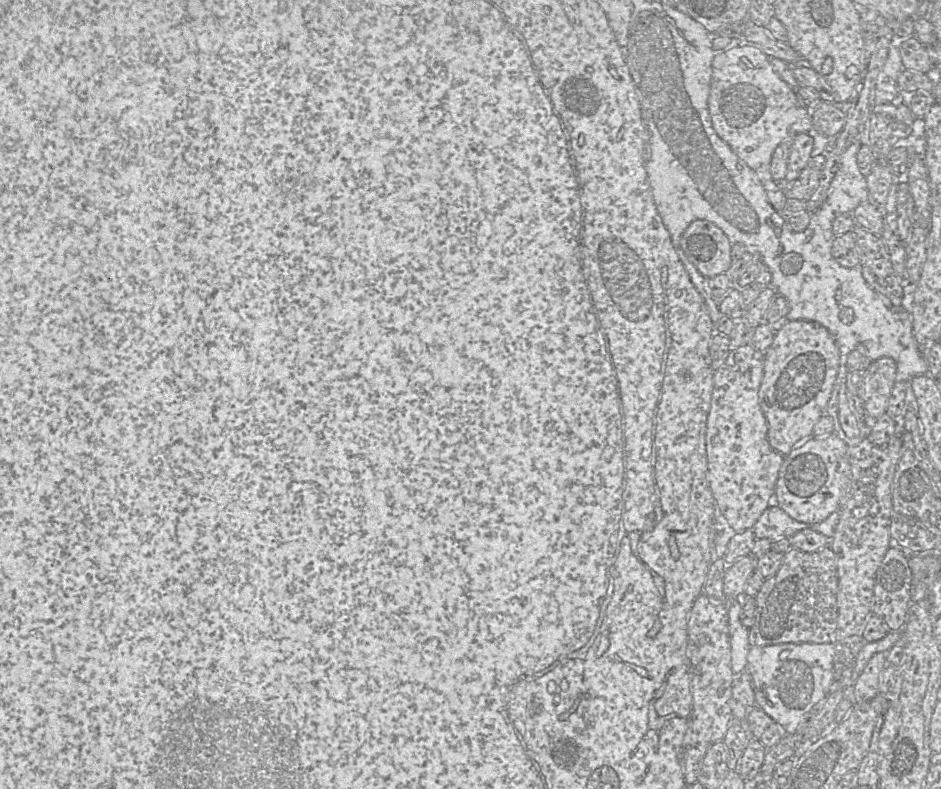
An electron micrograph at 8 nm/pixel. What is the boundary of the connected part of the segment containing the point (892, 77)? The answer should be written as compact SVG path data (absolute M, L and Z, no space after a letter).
M891 45L885 64L876 80L873 101L875 105L899 100L900 90L897 86L897 79L903 69L905 68L902 64L899 47Z

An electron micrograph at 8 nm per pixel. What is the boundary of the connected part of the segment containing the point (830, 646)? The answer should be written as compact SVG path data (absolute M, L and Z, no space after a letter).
M729 599L729 628L731 642L731 666L735 676L747 670L751 676L756 705L782 726L786 734L795 733L804 716L816 703L824 700L834 683L834 659L836 643L783 643L770 646L752 646L749 629L740 621L743 605Z

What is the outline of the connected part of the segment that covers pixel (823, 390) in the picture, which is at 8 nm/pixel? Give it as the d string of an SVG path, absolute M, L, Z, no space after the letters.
M796 320L786 322L777 332L770 348L765 352L764 376L759 390L759 402L762 412L768 423L768 440L770 445L783 456L788 456L790 452L800 445L808 437L814 436L813 431L819 420L826 414L827 404L832 394L833 386L837 379L840 364L840 352L833 335L822 325L817 322L807 320Z

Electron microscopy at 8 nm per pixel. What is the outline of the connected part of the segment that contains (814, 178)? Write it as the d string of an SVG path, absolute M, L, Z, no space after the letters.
M813 155L799 177L790 182L790 186L781 186L786 198L808 201L819 185L825 162L825 155Z

